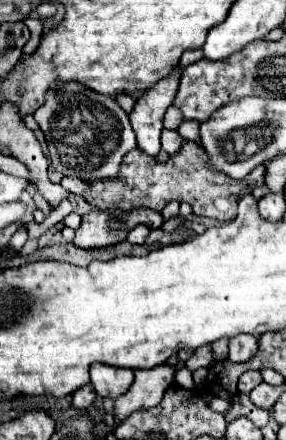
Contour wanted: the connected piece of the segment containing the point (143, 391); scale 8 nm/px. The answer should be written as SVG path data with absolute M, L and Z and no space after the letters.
M169 363L157 365L153 369L141 369L141 371L137 369L135 381L129 387L129 391L119 399L115 399L117 421L129 417L133 411L155 407L161 401L167 387L173 385L175 381L173 377L175 377L175 367Z

